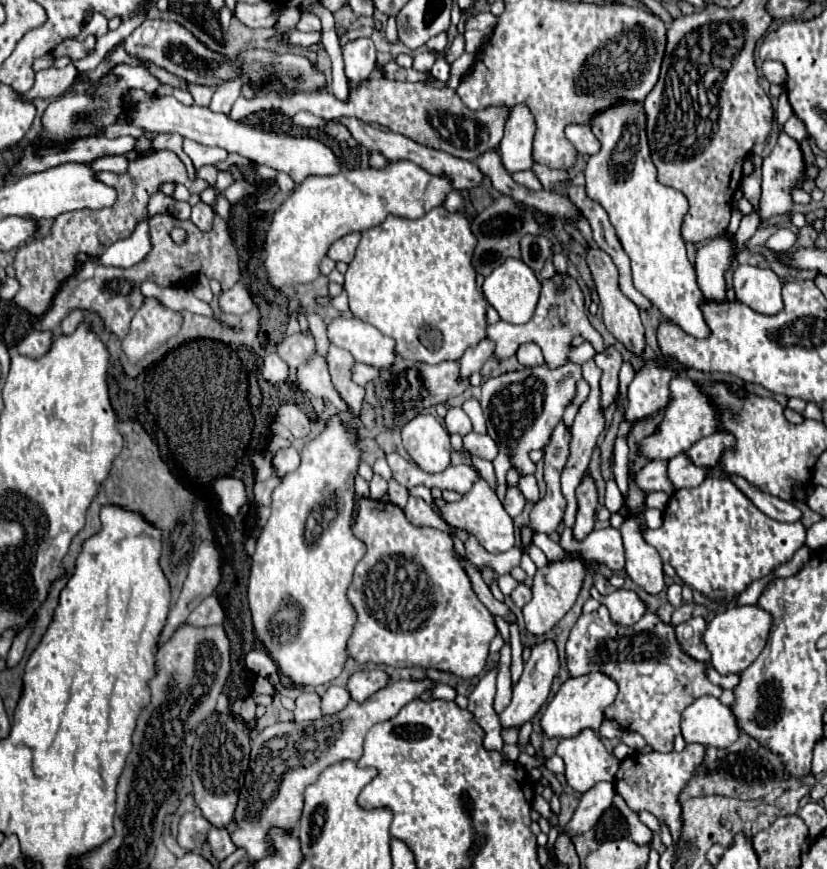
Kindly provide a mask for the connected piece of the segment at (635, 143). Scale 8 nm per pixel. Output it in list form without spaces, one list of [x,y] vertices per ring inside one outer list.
[[[618,101],[618,105],[610,105],[602,113],[596,113],[590,121],[592,133],[602,143],[602,149],[588,159],[586,167],[586,193],[588,197],[596,199],[608,213],[612,225],[616,227],[618,239],[630,257],[632,263],[632,277],[634,287],[648,297],[664,317],[672,319],[676,325],[680,325],[688,335],[692,337],[708,337],[710,329],[702,317],[700,303],[704,301],[702,291],[696,285],[696,273],[692,263],[686,257],[684,239],[682,239],[682,221],[688,209],[688,201],[684,193],[678,193],[676,189],[670,189],[658,181],[658,171],[654,169],[650,147],[646,139],[646,111],[642,109],[642,101]]]

